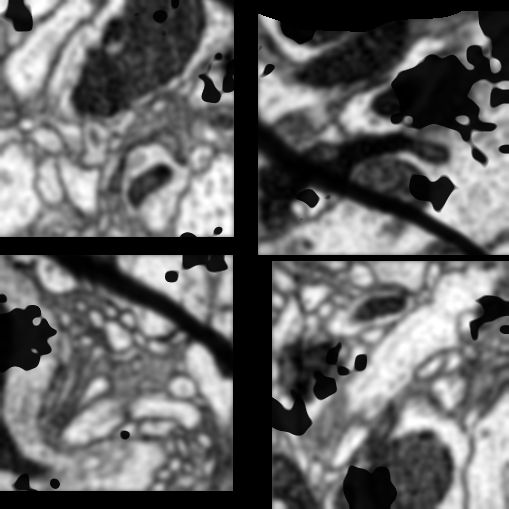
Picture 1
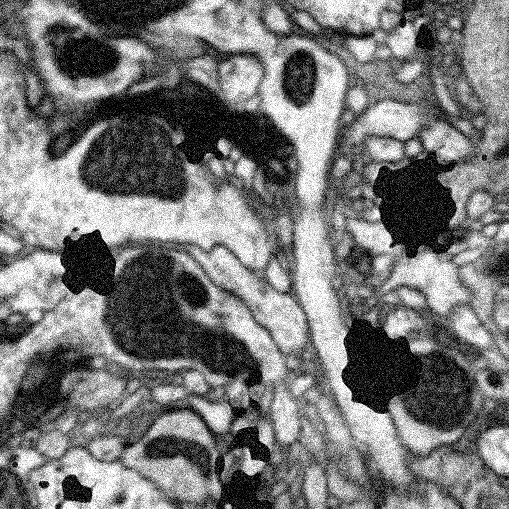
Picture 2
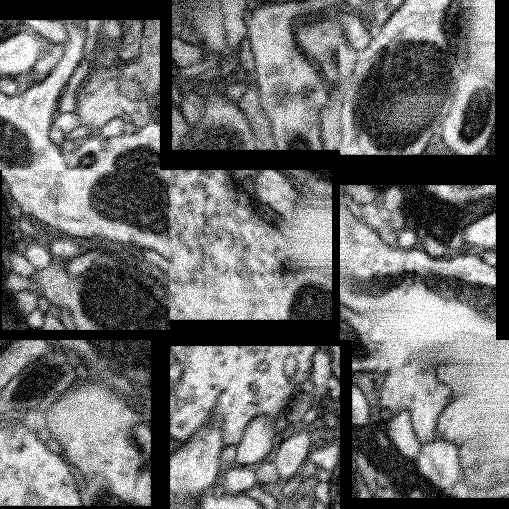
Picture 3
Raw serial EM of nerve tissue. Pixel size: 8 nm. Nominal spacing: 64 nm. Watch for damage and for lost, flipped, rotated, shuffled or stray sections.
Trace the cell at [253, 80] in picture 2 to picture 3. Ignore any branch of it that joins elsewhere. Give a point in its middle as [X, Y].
[461, 420]

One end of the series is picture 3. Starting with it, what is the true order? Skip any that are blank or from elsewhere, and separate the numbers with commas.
3, 1, 2

